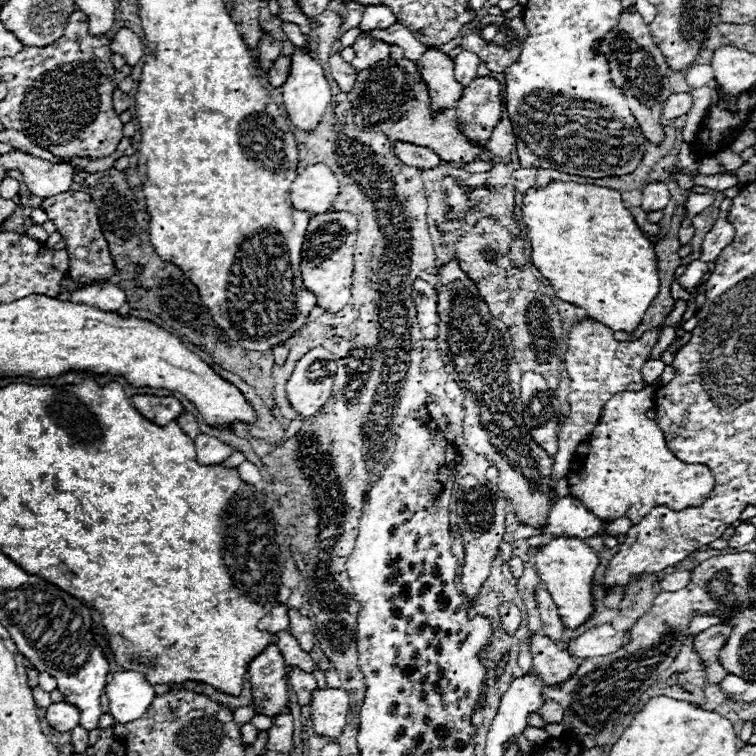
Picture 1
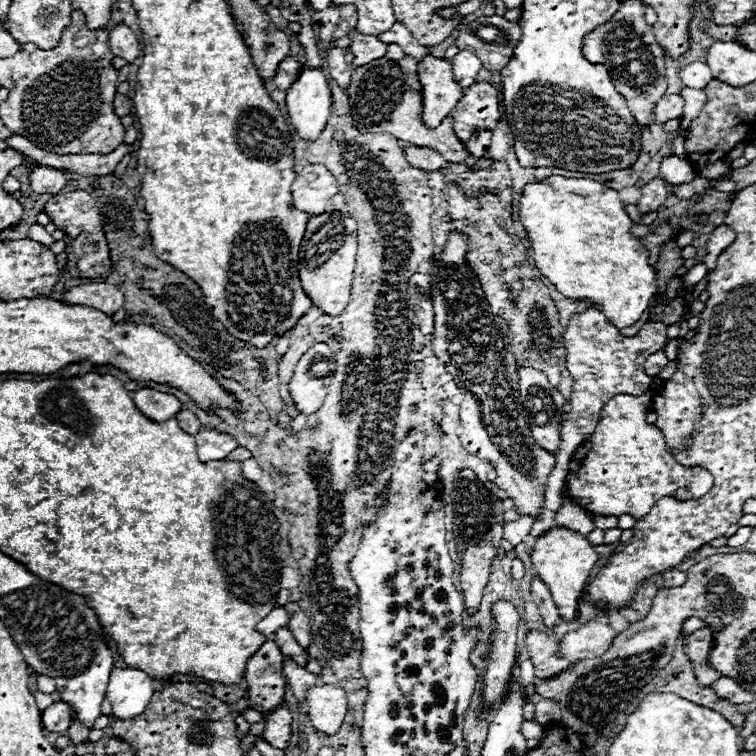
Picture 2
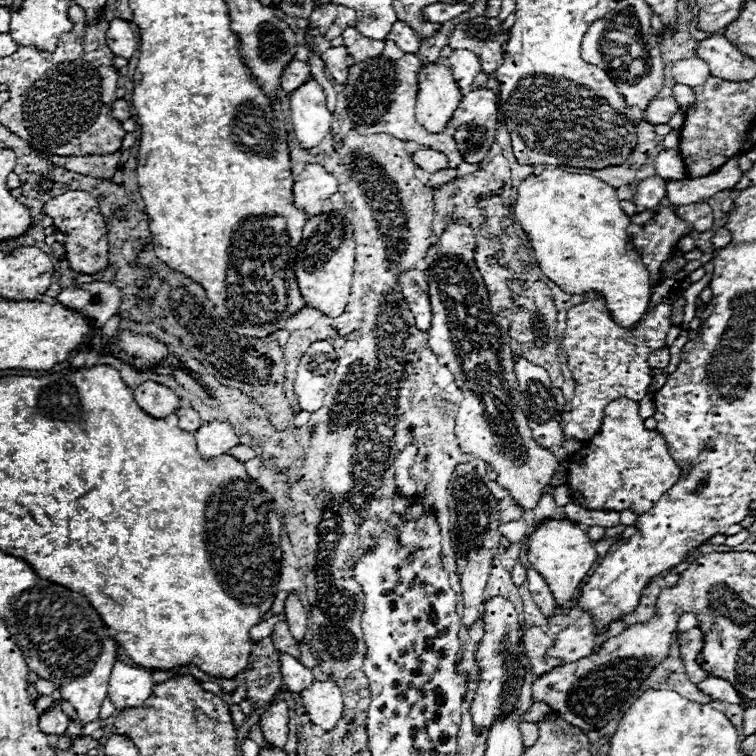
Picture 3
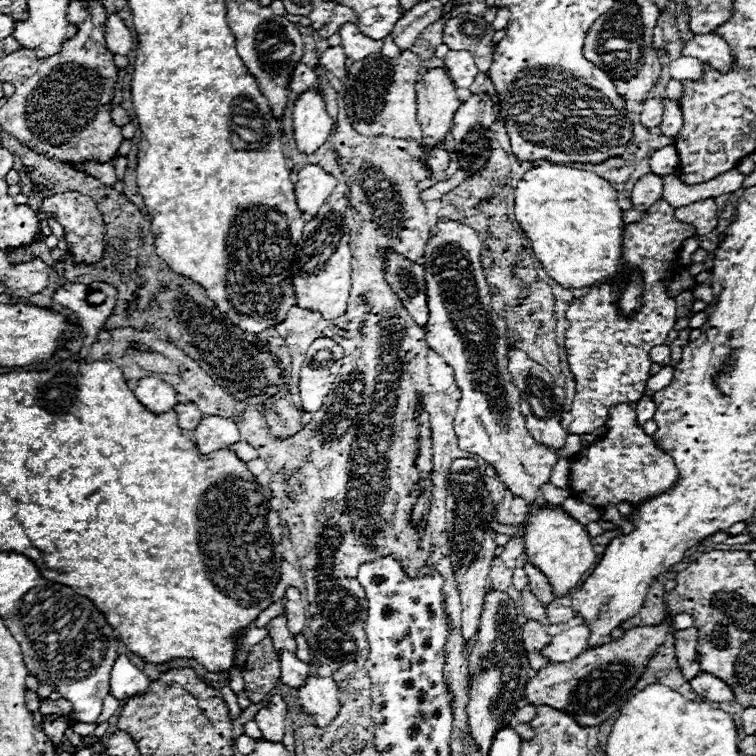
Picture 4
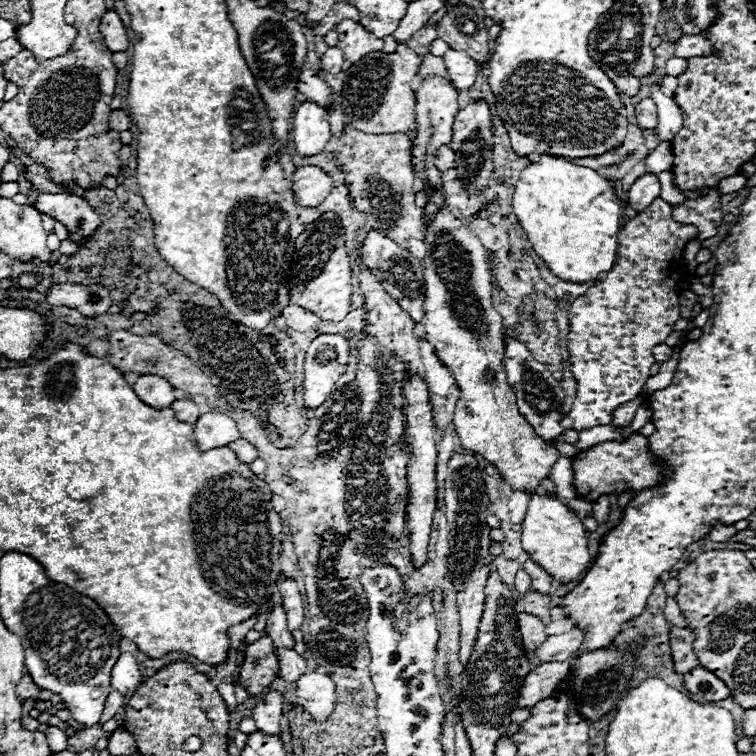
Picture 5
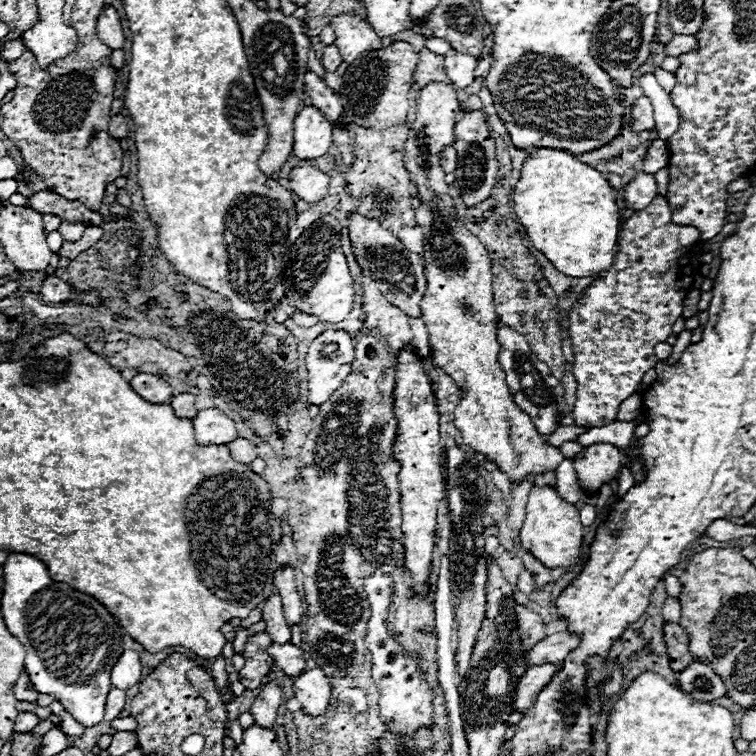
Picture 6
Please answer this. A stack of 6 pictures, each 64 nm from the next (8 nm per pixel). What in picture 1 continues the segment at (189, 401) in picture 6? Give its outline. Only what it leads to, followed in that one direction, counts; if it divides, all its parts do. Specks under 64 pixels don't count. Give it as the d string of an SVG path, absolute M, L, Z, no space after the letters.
M184 412L184 414L180 414L180 416L176 418L176 422L180 424L180 428L182 428L190 438L196 438L196 436L200 434L200 430L198 430L198 422L196 422L196 416L194 416L194 414Z

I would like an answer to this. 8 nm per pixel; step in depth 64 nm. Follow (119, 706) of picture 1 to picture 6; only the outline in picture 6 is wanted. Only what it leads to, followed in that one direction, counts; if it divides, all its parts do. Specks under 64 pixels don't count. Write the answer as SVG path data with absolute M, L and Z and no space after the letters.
M134 650L122 652L116 666L112 668L112 686L120 688L120 690L128 690L128 688L140 684L142 678L144 678L142 662L140 662L138 652L134 652Z

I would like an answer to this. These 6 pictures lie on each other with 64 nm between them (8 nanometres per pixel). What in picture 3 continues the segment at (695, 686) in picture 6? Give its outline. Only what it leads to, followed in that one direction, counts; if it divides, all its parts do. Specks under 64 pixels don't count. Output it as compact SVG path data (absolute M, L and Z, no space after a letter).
M708 676L706 680L702 680L700 684L696 684L702 688L702 692L708 692L712 696L712 700L720 700L720 702L730 702L730 704L740 704L742 698L740 694L734 690L732 684L728 684L726 680L720 680L716 676Z

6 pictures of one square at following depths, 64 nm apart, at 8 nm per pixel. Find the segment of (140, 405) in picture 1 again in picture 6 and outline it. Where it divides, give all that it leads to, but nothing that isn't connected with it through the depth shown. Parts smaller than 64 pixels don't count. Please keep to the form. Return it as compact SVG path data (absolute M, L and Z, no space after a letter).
M138 372L132 380L130 386L144 396L144 400L152 402L152 404L160 404L160 402L168 402L172 398L172 388L168 382L164 382L160 376L154 374L144 374Z

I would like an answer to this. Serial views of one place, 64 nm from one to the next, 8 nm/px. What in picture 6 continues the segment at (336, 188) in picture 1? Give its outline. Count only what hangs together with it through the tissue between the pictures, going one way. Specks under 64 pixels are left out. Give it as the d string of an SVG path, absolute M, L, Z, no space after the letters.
M296 166L288 176L288 190L306 202L320 202L328 194L330 178L312 166Z

